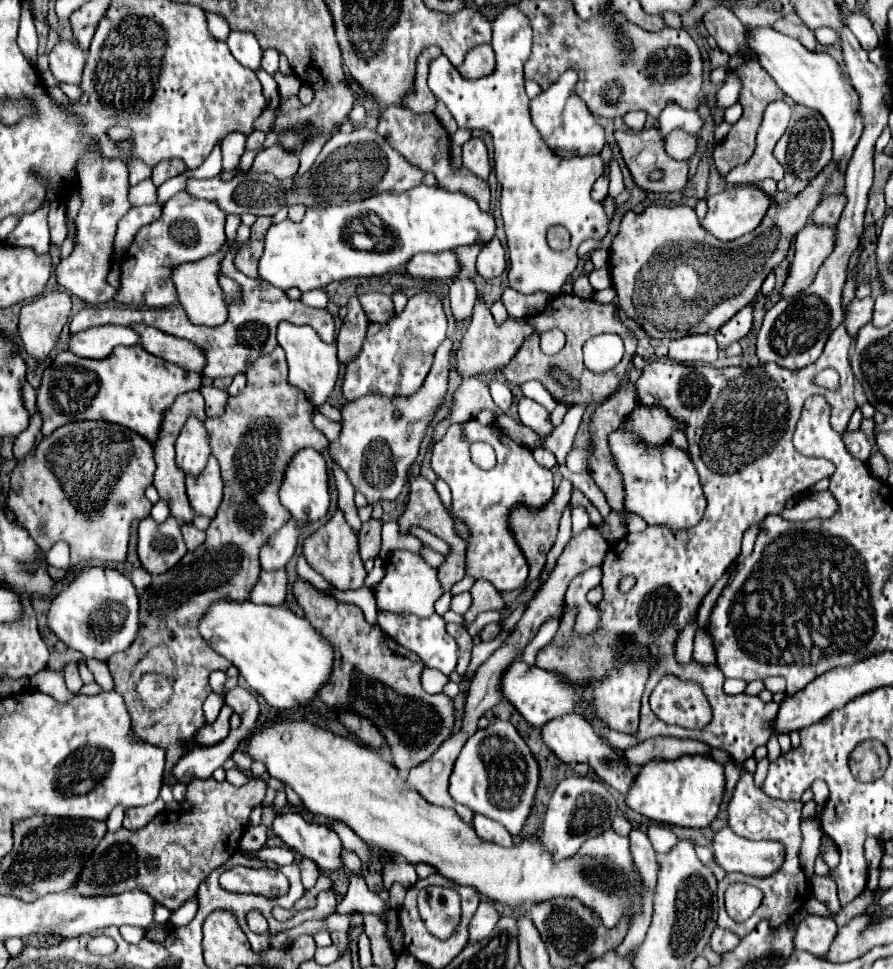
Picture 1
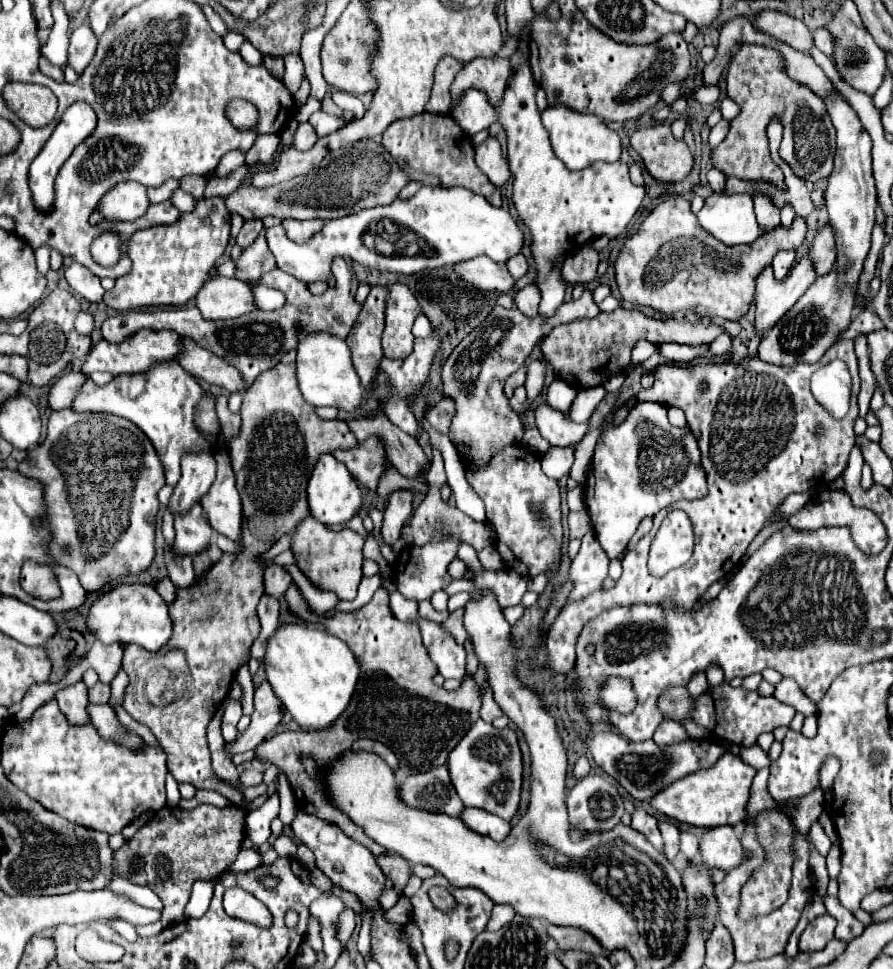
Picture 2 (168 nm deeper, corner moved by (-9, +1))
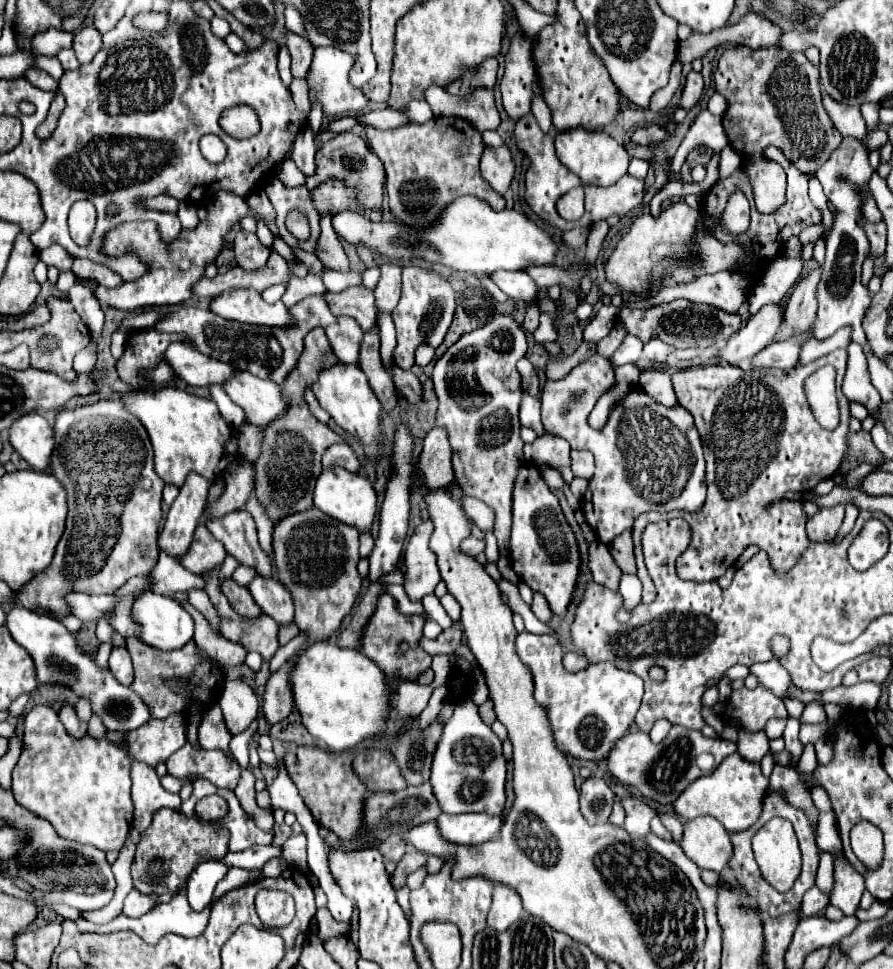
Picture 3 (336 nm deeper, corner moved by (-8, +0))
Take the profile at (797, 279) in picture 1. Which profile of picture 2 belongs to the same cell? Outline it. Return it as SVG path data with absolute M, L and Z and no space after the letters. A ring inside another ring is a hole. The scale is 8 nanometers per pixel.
M809 253L795 263L795 267L783 281L777 281L773 277L773 271L767 267L757 277L757 287L755 287L757 331L773 327L797 303L797 299L805 295L805 291L815 283L815 279L817 271L813 267L813 259Z

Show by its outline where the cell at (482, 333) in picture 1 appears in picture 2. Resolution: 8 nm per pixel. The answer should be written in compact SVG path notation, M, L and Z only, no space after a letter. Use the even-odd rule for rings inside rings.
M585 289L577 301L565 301L555 311L553 319L547 321L541 315L529 319L523 313L505 313L503 307L493 307L487 323L473 329L455 347L455 351L443 365L443 395L453 397L457 405L449 439L455 443L463 465L487 463L493 449L509 443L521 443L525 427L521 425L519 415L511 409L507 397L503 395L505 379L525 363L537 341L547 337L553 327L569 323L571 319L595 317L597 313L599 307L593 301L593 293L589 289Z

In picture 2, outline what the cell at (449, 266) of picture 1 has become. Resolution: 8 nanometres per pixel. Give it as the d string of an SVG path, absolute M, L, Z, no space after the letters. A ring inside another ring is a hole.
M475 257L475 259L469 259L467 263L457 263L453 269L459 271L461 279L465 279L467 283L483 291L505 293L515 285L515 279L509 275L507 267L487 257Z

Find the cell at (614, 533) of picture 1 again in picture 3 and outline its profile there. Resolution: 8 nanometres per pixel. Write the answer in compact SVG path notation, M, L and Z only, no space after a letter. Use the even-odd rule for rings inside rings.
M596 354L594 358L576 366L566 378L556 380L556 382L548 380L542 390L542 424L544 424L546 432L568 440L572 448L590 450L596 458L596 472L590 480L586 496L580 500L580 508L584 510L586 520L592 526L592 530L596 532L596 536L600 530L600 540L604 544L610 544L618 534L628 530L632 526L632 522L644 512L652 512L652 510L654 512L670 512L670 510L698 512L706 500L702 442L700 442L698 430L694 428L694 418L680 404L672 406L672 408L662 406L652 396L648 396L642 388L634 386L626 392L626 396L622 400L618 400L612 406L610 416L602 428L594 430L588 424L588 416L592 412L594 400L598 400L602 394L606 394L608 386L612 386L616 382L614 374L610 374L610 370L614 370L610 366L610 362ZM570 392L582 394L578 404L570 400ZM568 404L570 404L570 410L568 410ZM562 410L568 410L568 414L564 416Z

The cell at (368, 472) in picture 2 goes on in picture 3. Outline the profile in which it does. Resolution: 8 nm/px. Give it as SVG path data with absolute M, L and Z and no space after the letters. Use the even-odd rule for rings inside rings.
M334 444L330 448L326 448L324 456L322 456L322 468L332 468L332 466L342 466L350 472L358 472L358 458L356 454L350 450L348 444Z

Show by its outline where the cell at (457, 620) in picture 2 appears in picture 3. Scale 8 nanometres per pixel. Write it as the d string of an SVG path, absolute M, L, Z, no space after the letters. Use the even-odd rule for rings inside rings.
M454 624L452 628L444 630L436 640L428 640L428 638L422 638L418 642L418 646L428 652L430 656L436 656L436 654L454 654L454 650L460 646L460 628L458 624Z

